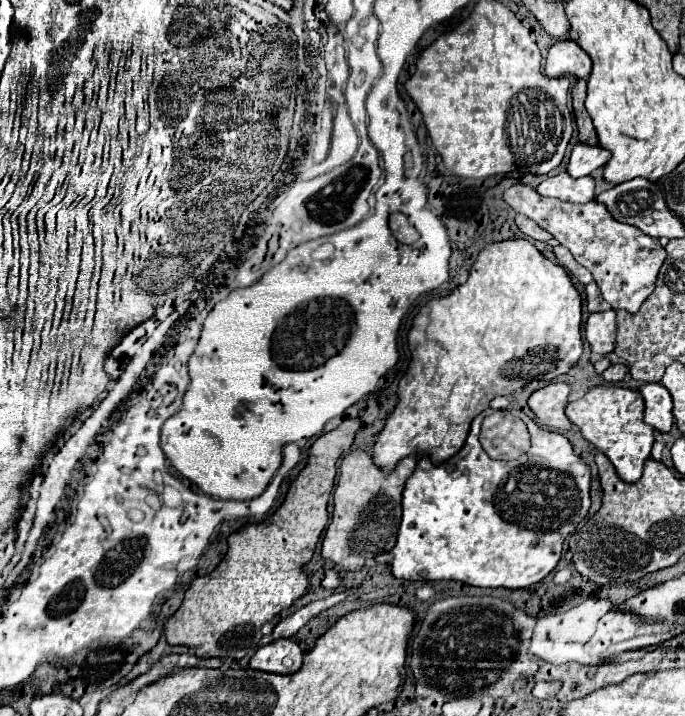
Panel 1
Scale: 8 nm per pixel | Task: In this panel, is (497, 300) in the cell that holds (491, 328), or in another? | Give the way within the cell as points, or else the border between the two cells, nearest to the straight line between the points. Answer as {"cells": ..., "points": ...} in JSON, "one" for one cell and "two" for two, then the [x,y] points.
{"cells":"one","points":[[497,314]]}

